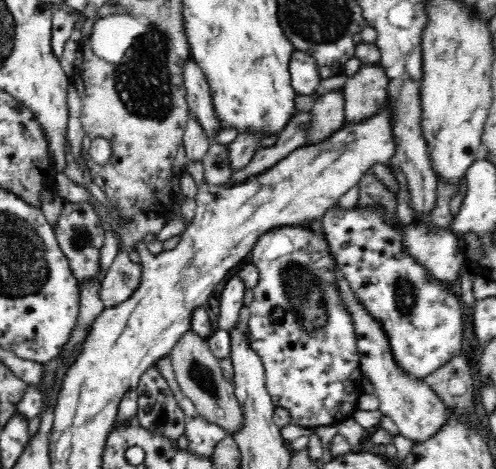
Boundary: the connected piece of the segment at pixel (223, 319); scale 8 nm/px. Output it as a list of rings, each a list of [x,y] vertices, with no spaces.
[[[240,274],[227,279],[222,287],[219,306],[219,328],[230,330],[239,319],[240,309],[243,307],[242,298],[246,285],[240,279]]]

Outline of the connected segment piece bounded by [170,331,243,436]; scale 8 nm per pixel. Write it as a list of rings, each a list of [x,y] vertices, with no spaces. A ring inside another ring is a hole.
[[[185,332],[180,342],[170,352],[171,362],[182,392],[192,400],[198,414],[209,423],[214,423],[226,431],[226,436],[234,436],[243,427],[243,412],[240,401],[235,395],[232,382],[226,380],[218,359],[212,355],[207,340],[200,335]]]

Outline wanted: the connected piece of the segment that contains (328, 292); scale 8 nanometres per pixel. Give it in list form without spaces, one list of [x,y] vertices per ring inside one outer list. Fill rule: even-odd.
[[[296,226],[270,228],[263,236],[257,239],[256,245],[249,257],[250,262],[256,264],[258,271],[260,271],[260,280],[257,286],[252,289],[253,301],[249,305],[251,313],[248,321],[248,330],[252,340],[252,349],[256,350],[256,353],[258,353],[258,356],[262,359],[266,373],[266,386],[272,397],[272,402],[275,404],[275,408],[280,408],[280,406],[287,408],[292,423],[312,429],[323,428],[325,425],[337,425],[339,422],[342,422],[342,420],[346,420],[346,418],[352,416],[358,409],[357,401],[363,394],[361,387],[361,379],[363,376],[360,370],[360,354],[357,352],[356,333],[354,333],[352,319],[350,319],[348,311],[344,309],[344,305],[340,303],[338,293],[335,290],[335,284],[333,284],[335,277],[333,274],[332,259],[333,256],[331,256],[331,252],[329,252],[328,242],[325,240],[323,234],[313,234],[313,232],[305,230],[304,227]],[[276,304],[286,311],[281,323],[276,323],[276,321],[270,317],[270,312],[272,312],[272,308],[274,308]]]

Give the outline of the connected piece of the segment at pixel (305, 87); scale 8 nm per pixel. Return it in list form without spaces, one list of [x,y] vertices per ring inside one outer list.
[[[295,49],[289,62],[291,85],[298,95],[313,95],[320,86],[318,63],[316,59],[305,51]]]

